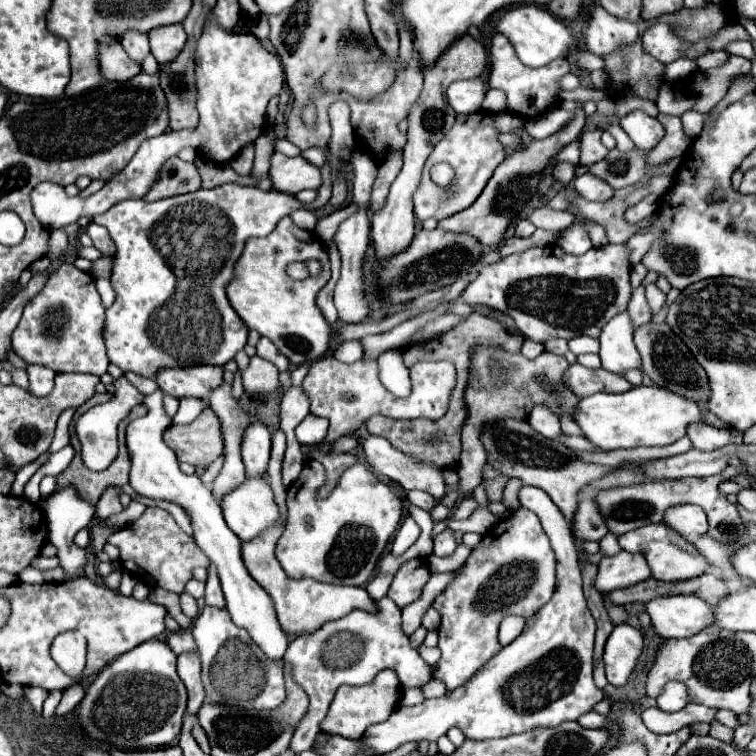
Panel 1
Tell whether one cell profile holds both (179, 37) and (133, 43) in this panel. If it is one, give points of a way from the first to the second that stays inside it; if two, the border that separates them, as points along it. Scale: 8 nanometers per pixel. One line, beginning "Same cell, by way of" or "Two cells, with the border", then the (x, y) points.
Two cells, with the border (148, 33), (150, 52)

